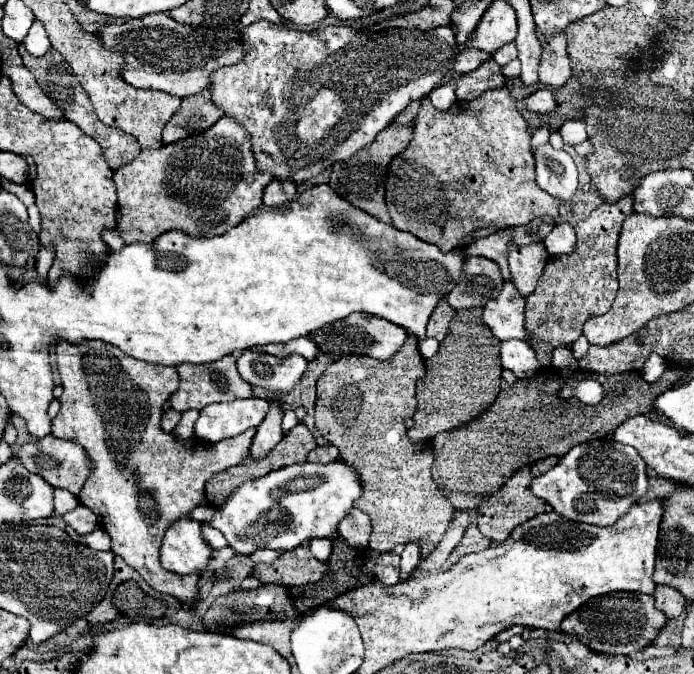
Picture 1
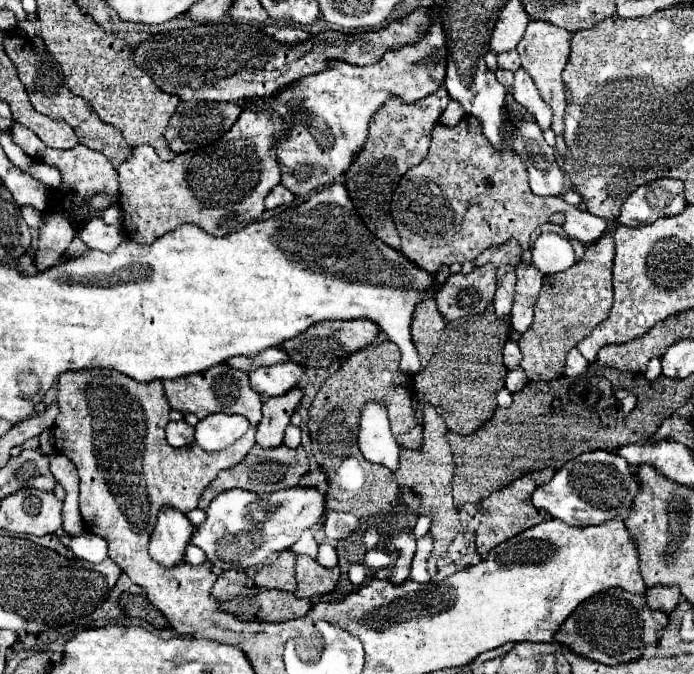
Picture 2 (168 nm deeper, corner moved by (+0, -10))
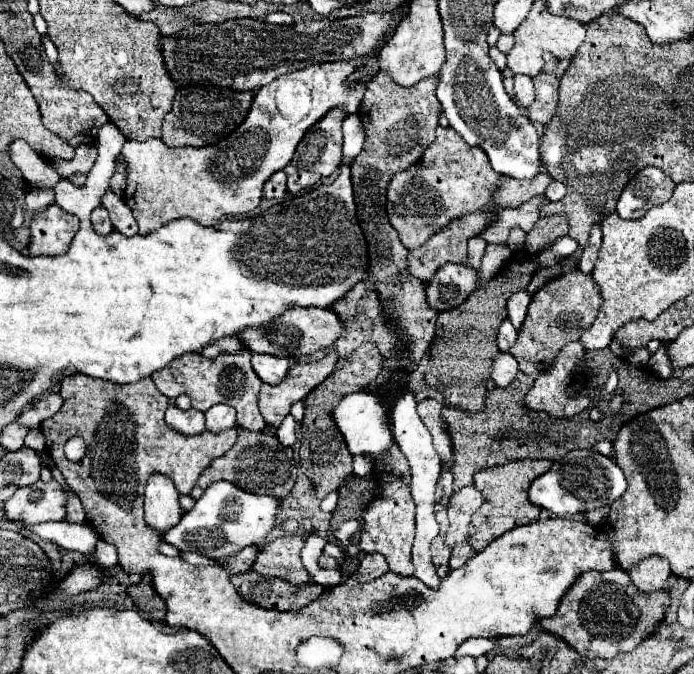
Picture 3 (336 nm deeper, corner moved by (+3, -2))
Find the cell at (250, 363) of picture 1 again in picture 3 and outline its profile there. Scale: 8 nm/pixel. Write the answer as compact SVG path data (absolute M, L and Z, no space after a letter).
M253 354L251 364L253 364L253 370L257 372L257 376L265 384L281 382L289 370L287 358L279 358L279 356L271 356L271 354Z

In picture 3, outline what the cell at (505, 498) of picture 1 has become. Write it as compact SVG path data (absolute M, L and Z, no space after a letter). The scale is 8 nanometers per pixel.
M517 460L517 462L507 462L503 466L477 470L473 474L473 484L483 494L483 504L473 514L475 532L469 538L469 544L473 546L473 550L481 552L487 544L491 544L501 534L505 534L505 532L509 532L509 530L513 530L517 526L525 526L529 522L537 522L539 520L541 508L529 502L527 490L529 490L531 482L537 476L545 474L551 466L553 466L551 460Z

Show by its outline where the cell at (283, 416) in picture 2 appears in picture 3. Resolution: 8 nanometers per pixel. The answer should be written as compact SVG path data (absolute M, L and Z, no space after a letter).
M337 352L327 354L315 362L293 362L287 376L275 384L263 384L259 392L259 410L269 426L277 428L289 414L291 404L303 400L313 388L317 388L337 368Z

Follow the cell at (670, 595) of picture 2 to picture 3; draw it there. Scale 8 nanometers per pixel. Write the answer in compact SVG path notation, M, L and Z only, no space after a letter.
M651 556L631 566L629 576L641 592L655 592L665 588L671 576L671 568L669 568L669 562L665 562L665 558Z

